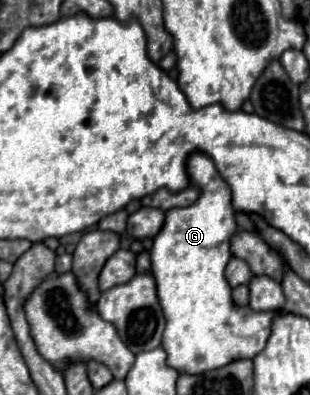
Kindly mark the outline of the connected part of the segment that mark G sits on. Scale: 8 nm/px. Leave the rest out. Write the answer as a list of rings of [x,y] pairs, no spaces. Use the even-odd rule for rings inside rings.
[[[194,151],[186,161],[186,171],[190,183],[200,189],[200,197],[188,207],[174,207],[166,211],[166,221],[160,233],[154,237],[150,249],[152,275],[158,287],[158,299],[166,317],[166,329],[162,337],[162,347],[168,355],[168,365],[184,375],[200,375],[204,371],[226,367],[236,359],[254,359],[268,341],[272,331],[272,319],[278,315],[276,311],[256,313],[250,307],[236,307],[232,301],[232,289],[224,277],[224,269],[232,257],[228,247],[232,235],[238,231],[236,211],[230,205],[230,189],[222,181],[220,173],[214,167],[214,161],[202,151]]]

